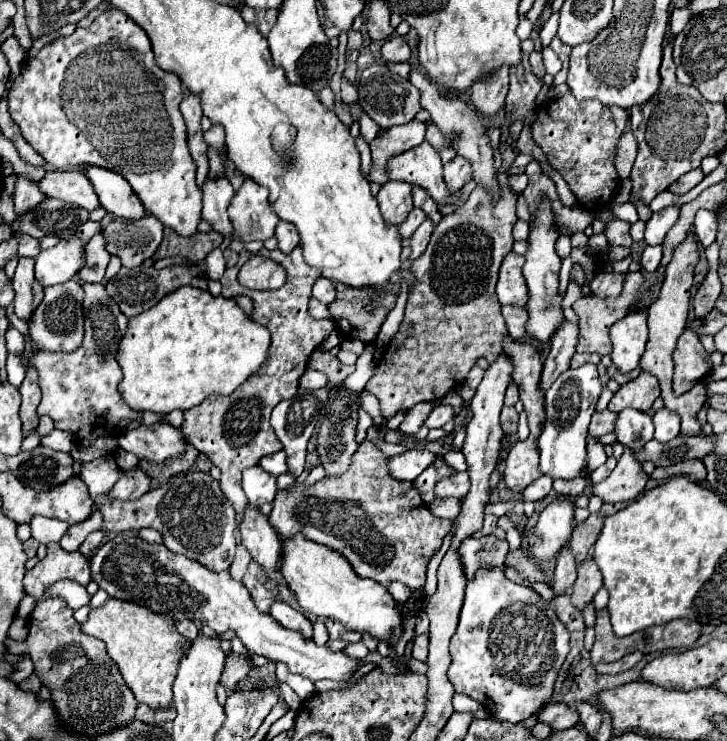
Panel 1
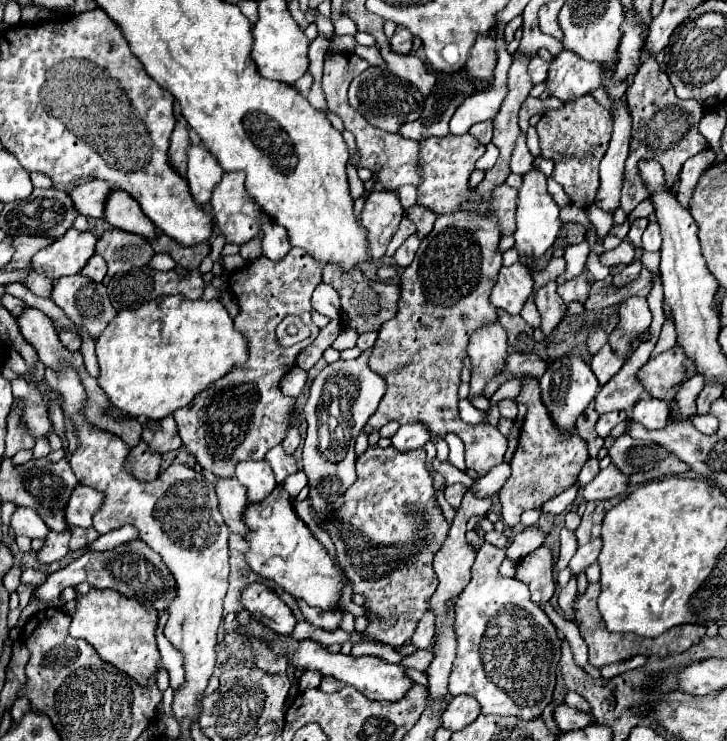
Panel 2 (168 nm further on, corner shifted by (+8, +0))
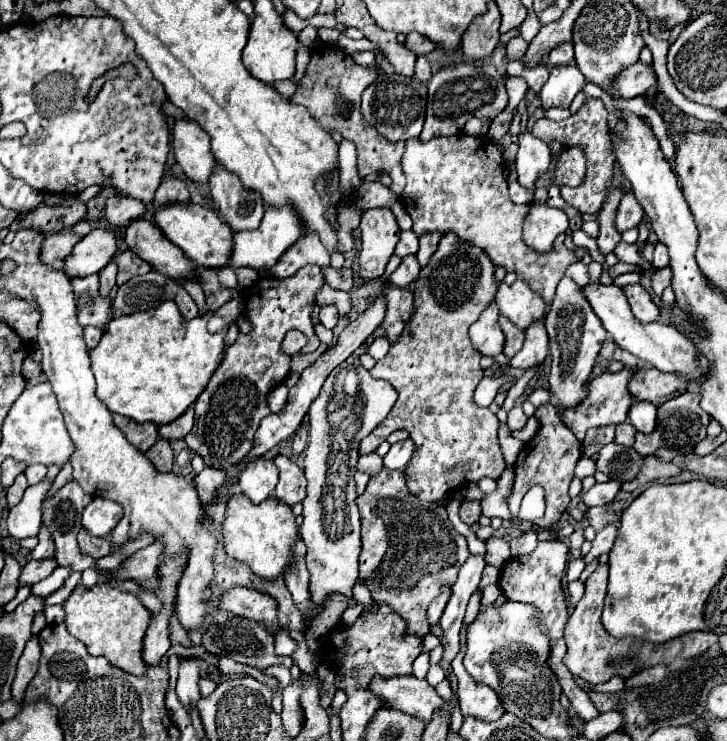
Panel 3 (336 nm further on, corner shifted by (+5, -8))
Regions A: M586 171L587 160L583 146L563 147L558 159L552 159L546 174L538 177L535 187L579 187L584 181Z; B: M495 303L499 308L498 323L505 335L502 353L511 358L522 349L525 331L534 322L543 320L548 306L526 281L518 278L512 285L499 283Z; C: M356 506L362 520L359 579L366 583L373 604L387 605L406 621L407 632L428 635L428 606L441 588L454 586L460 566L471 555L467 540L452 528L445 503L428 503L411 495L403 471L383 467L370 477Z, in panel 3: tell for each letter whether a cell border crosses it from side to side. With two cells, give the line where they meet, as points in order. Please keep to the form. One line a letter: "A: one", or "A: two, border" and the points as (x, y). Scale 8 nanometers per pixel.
A: one
B: two, border (499, 314), (507, 316), (524, 332)
C: one

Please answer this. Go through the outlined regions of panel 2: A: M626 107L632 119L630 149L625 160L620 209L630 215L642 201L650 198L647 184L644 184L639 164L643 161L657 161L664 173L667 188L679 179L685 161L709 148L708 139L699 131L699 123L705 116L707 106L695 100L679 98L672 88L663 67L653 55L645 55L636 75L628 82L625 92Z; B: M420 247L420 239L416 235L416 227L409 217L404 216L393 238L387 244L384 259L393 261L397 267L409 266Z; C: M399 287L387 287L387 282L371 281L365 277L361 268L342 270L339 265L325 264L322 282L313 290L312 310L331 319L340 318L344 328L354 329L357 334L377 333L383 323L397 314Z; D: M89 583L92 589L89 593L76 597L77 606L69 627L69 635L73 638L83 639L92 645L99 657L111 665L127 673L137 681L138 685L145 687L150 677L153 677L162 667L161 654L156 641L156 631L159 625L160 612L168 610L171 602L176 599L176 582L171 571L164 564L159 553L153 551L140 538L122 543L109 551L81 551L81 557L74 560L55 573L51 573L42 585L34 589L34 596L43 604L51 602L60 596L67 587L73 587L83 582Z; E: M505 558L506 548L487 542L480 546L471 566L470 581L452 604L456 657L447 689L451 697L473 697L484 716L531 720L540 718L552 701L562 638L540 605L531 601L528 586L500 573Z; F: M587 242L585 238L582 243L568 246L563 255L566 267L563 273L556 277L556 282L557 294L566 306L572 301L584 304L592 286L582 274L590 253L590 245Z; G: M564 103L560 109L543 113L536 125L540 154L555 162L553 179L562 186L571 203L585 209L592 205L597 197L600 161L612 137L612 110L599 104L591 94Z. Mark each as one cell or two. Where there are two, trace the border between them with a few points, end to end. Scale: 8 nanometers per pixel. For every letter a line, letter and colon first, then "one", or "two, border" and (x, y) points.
A: one
B: two, border (415, 234), (411, 234), (394, 251), (392, 260)
C: two, border (321, 282), (329, 284), (337, 293), (340, 317)
D: two, border (92, 588), (115, 590), (124, 596), (136, 600), (145, 607), (155, 608), (159, 612)
E: one
F: two, border (582, 274), (571, 280), (563, 281), (558, 286)
G: one

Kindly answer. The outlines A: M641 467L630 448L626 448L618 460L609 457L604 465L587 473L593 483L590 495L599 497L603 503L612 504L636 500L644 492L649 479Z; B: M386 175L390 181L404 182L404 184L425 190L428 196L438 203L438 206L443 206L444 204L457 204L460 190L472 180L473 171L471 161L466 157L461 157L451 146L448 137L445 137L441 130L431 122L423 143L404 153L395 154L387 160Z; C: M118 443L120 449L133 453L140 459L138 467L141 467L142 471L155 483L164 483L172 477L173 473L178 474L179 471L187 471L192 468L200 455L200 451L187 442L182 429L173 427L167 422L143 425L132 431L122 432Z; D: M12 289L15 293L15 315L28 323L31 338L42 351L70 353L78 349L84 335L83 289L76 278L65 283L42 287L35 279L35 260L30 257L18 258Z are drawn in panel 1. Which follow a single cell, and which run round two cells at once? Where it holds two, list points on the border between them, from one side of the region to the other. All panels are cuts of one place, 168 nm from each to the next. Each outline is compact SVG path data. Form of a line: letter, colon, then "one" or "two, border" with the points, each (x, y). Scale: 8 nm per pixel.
A: two, border (617, 460), (612, 471), (603, 480), (593, 484)
B: two, border (425, 140), (434, 148), (440, 158), (442, 179), (447, 190), (449, 192), (459, 192)
C: two, border (188, 442), (178, 457), (170, 457), (158, 462), (145, 458), (140, 460)
D: two, border (44, 288), (43, 297), (30, 317), (28, 324)

